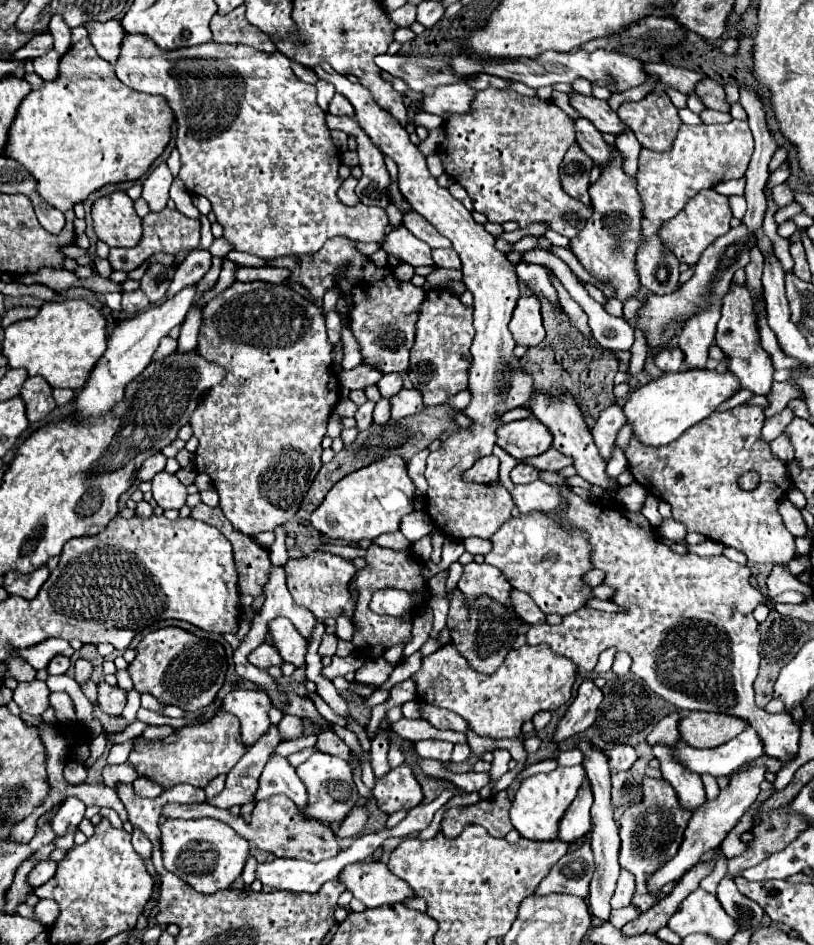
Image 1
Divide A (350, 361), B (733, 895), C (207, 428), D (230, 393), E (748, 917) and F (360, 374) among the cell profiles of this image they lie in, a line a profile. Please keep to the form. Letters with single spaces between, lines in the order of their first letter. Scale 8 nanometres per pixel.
A
B E
C D
F

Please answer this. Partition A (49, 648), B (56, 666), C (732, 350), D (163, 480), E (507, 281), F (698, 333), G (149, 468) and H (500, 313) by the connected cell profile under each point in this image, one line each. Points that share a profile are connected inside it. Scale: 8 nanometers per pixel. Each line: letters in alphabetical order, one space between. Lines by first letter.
A
B
C
D
E H
F
G

